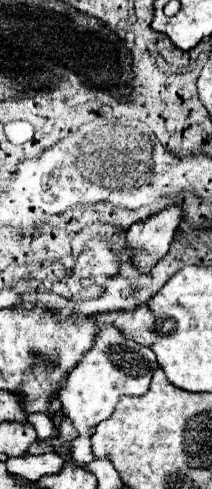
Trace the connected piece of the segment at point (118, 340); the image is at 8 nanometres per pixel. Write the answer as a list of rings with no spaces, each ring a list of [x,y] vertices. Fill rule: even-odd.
[[[111,326],[101,328],[93,348],[87,352],[87,356],[79,362],[79,366],[67,378],[67,382],[73,382],[75,386],[65,386],[59,396],[63,404],[63,414],[71,418],[73,426],[79,432],[79,436],[71,442],[69,460],[73,460],[79,466],[85,466],[95,458],[91,450],[89,430],[113,414],[119,398],[143,396],[149,388],[149,382],[155,370],[157,370],[157,360],[151,348],[145,348],[141,344],[135,344],[133,340],[127,340],[117,328],[111,328]]]

